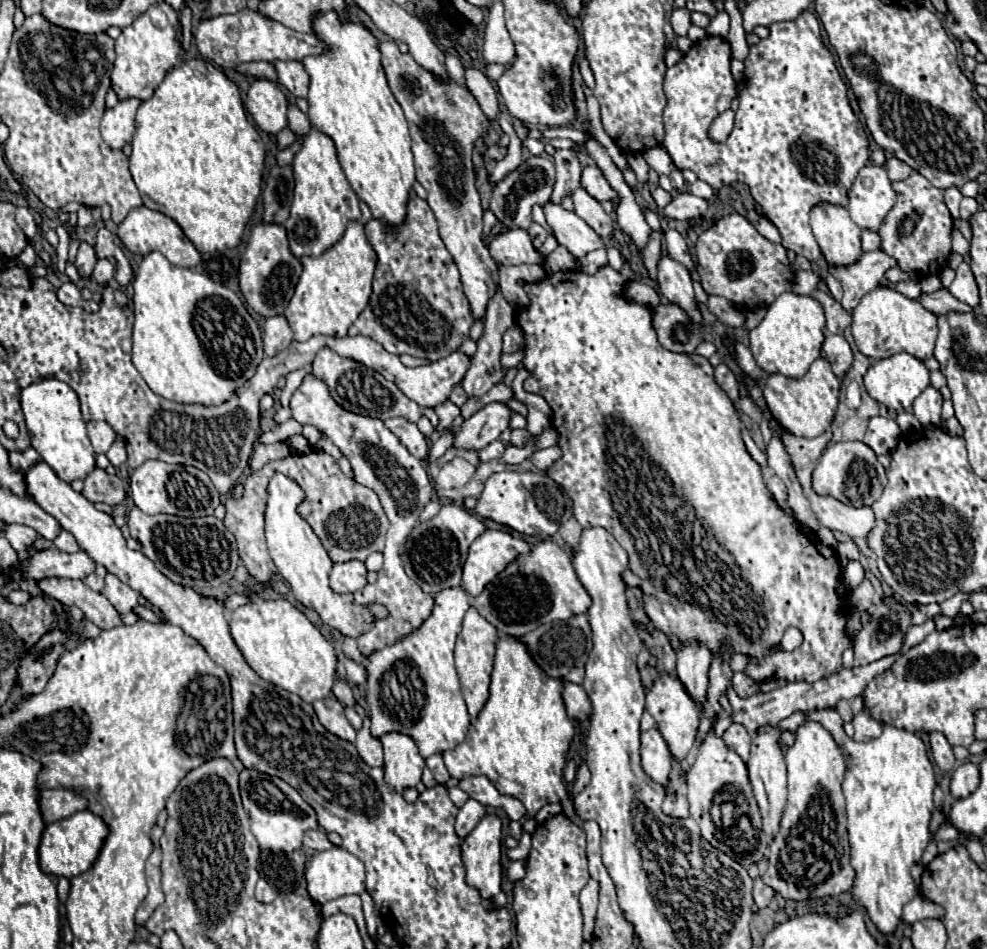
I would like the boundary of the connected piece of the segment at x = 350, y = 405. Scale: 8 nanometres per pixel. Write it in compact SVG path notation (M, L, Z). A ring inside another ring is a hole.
M325 348L317 354L317 358L313 362L313 374L317 374L317 378L321 378L329 386L333 400L339 406L345 406L345 410L349 410L349 412L379 418L379 420L401 416L409 422L417 422L421 418L421 408L413 400L409 400L393 382L385 380L375 370L361 366L359 362L353 362L349 358L341 358L337 352L333 352L329 348Z

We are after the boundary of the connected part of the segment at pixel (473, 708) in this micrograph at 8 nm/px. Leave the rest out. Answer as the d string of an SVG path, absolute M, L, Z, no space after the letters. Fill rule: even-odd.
M473 606L467 610L465 618L463 618L463 628L457 636L457 644L455 644L455 668L461 680L461 690L463 690L463 698L467 702L469 714L475 720L475 716L481 712L483 704L489 698L489 676L493 670L493 656L495 656L495 644L497 644L497 630L491 622L487 622Z

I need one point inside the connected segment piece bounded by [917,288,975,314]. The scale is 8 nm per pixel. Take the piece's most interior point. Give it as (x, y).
(940, 302)

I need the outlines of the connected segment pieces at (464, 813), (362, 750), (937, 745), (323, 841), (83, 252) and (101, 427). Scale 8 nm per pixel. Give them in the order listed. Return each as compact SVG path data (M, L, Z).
M467 800L465 802L465 806L459 810L459 814L457 814L457 824L455 824L455 832L457 832L457 836L461 836L461 838L465 838L477 824L479 824L479 820L485 816L485 806L483 804L479 804L477 800Z
M365 720L363 728L357 732L355 748L367 766L383 766L383 748L377 738L369 732L369 722Z
M929 732L929 744L931 744L931 756L935 760L935 764L943 770L949 772L955 766L955 756L951 750L951 744L947 742L947 738L941 732Z
M309 830L305 832L305 838L303 838L303 846L305 848L313 848L317 852L323 852L323 850L331 850L333 844L329 842L327 838L327 832L325 830Z
M81 242L81 244L79 244L77 258L75 258L75 268L77 268L77 272L87 278L87 276L91 276L95 264L97 264L97 256L95 256L93 246L87 244L87 242Z
M87 422L87 434L97 454L105 454L115 442L115 432L107 422Z

